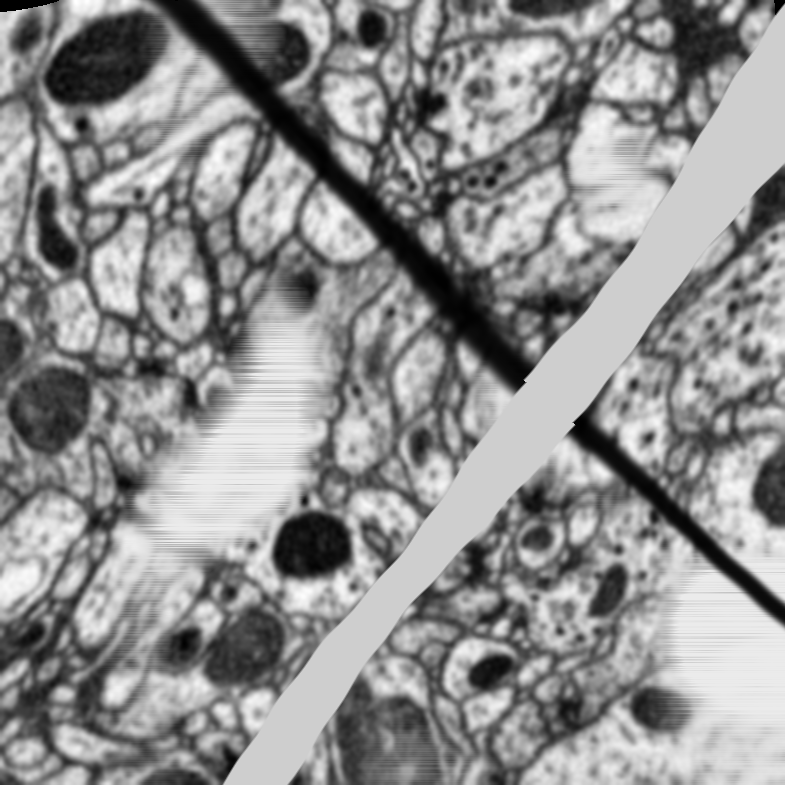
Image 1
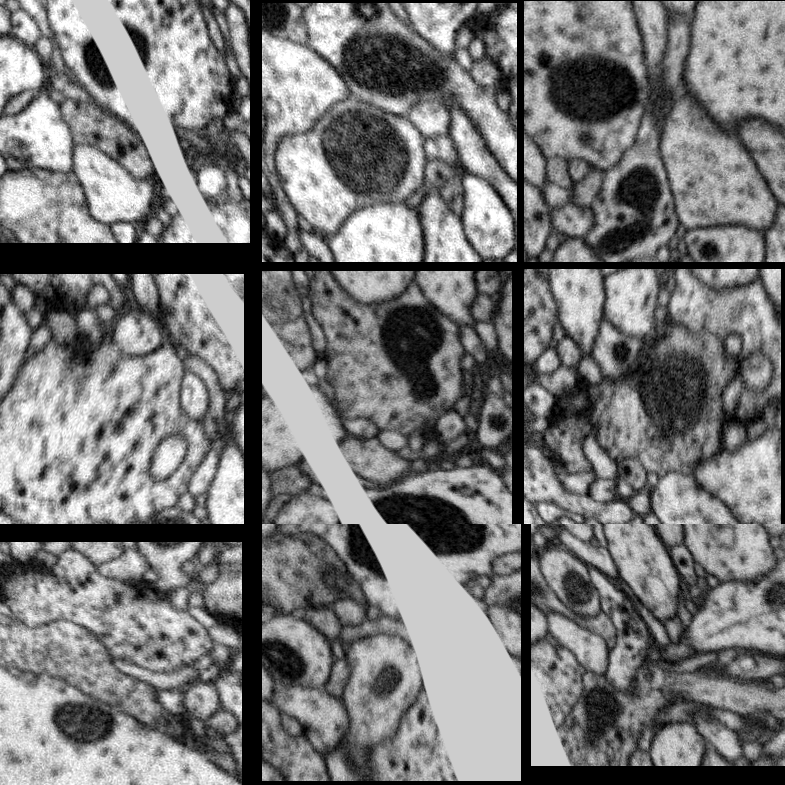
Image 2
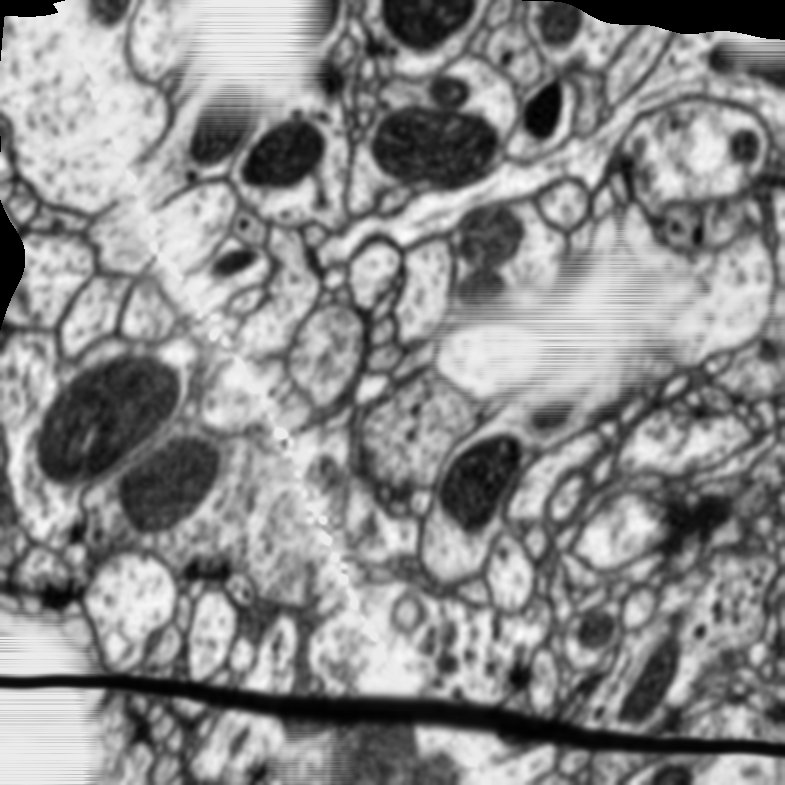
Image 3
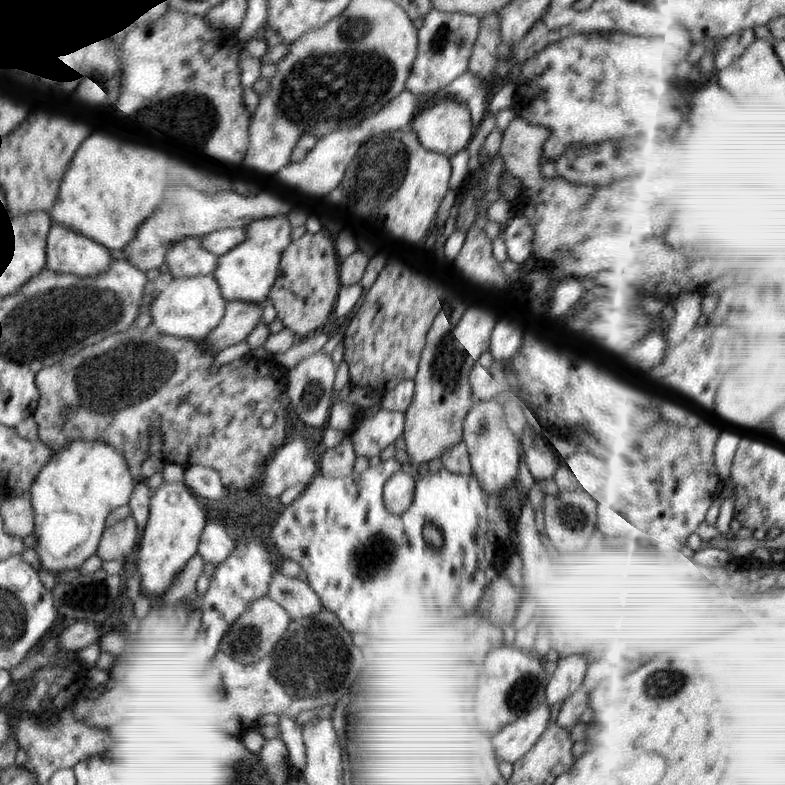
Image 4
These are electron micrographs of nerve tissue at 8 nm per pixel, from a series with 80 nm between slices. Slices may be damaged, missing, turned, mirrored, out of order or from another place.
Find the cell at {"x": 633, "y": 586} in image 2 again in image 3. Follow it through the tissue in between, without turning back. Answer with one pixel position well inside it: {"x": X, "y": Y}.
{"x": 214, "y": 625}

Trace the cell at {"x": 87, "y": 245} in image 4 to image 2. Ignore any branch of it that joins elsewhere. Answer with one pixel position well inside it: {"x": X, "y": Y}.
{"x": 733, "y": 251}

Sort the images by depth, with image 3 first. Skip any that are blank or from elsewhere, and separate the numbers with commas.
3, 4, 1, 2

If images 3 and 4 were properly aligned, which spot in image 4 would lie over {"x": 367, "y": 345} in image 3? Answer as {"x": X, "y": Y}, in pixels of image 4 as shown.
{"x": 339, "y": 259}

